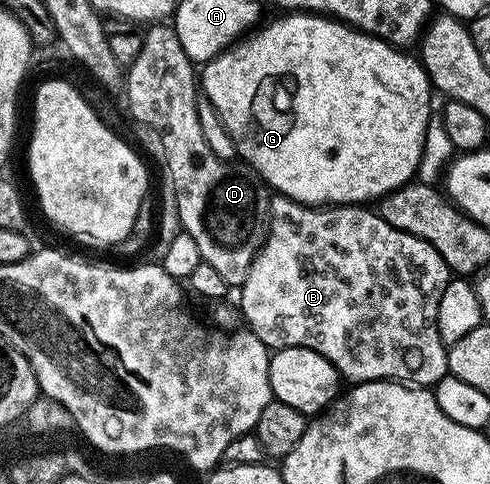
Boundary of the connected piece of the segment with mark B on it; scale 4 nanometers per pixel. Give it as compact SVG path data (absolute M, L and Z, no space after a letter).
M273 194L270 201L270 222L268 225L268 238L260 248L259 257L252 262L248 270L246 287L252 290L256 300L252 303L252 311L256 319L246 323L247 330L255 331L256 335L269 349L281 347L305 347L314 349L314 353L322 353L334 369L338 369L341 380L349 384L378 383L381 381L399 381L409 385L435 385L437 381L448 374L448 347L440 340L438 333L438 301L442 301L442 289L446 289L450 272L446 261L426 241L406 233L402 229L394 229L375 210L364 205L341 205L339 207L307 207L305 203L294 201L285 195Z

